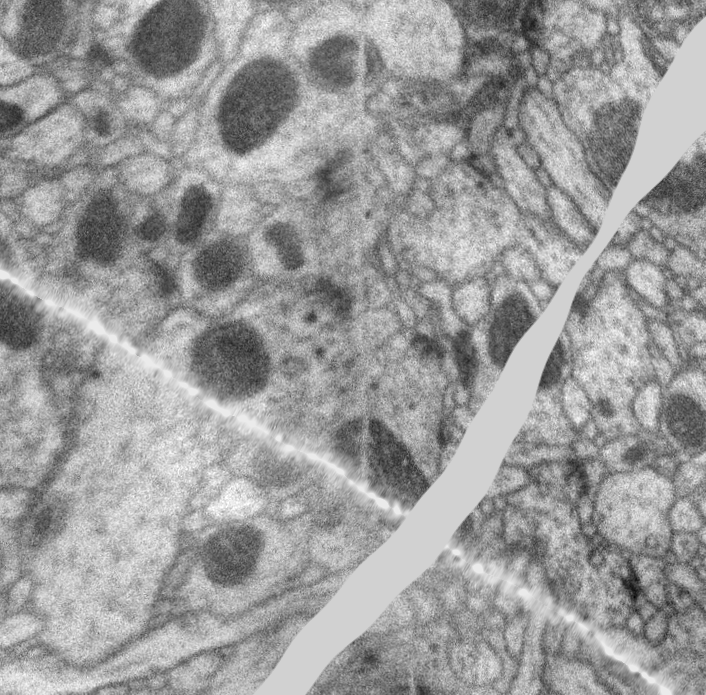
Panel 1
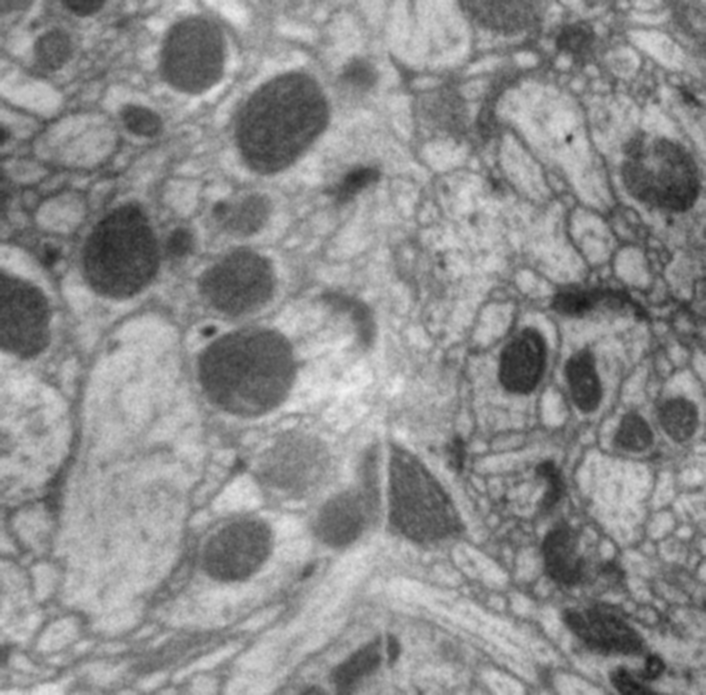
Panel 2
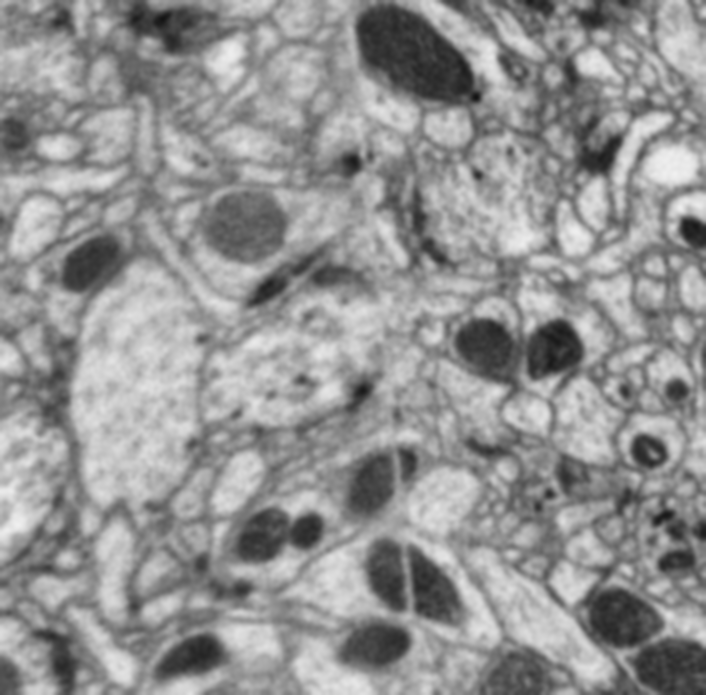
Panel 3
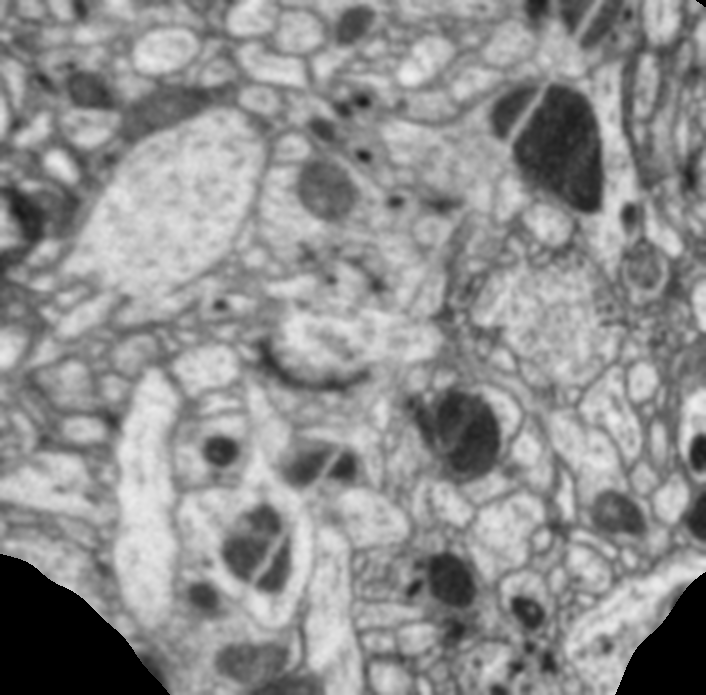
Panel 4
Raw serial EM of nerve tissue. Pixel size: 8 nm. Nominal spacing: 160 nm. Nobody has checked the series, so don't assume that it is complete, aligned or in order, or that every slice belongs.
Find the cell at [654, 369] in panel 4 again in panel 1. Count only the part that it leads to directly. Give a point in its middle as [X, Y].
[649, 281]

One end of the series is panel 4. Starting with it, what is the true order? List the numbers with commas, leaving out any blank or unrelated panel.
4, 3, 2, 1

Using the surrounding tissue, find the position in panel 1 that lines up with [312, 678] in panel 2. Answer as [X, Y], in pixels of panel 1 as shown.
[336, 694]

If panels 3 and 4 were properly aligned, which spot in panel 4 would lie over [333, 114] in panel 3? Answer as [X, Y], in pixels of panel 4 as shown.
[469, 152]

